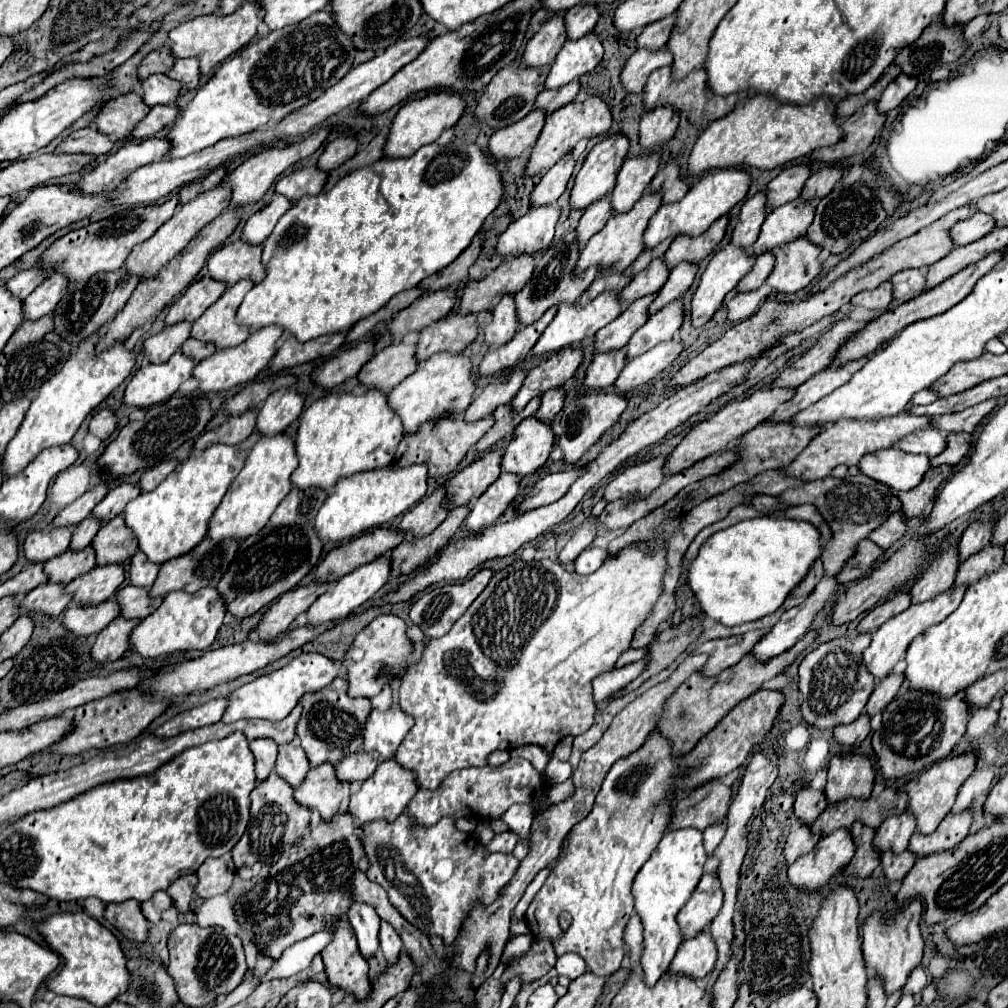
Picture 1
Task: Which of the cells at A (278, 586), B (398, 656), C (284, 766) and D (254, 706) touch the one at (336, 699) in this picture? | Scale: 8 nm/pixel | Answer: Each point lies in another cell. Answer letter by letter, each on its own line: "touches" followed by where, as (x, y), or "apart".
A: apart
B: touches (355, 696)
C: touches (304, 752)
D: touches (318, 689)

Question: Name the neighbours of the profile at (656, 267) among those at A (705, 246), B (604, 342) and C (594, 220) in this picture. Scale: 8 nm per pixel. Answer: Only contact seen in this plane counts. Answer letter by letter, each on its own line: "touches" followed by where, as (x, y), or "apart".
A: touches (664, 263)
B: touches (640, 297)
C: apart

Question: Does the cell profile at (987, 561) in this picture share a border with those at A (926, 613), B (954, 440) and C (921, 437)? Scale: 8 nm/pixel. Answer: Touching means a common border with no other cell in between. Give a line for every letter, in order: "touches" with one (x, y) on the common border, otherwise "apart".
A: touches (960, 585)
B: apart
C: apart

